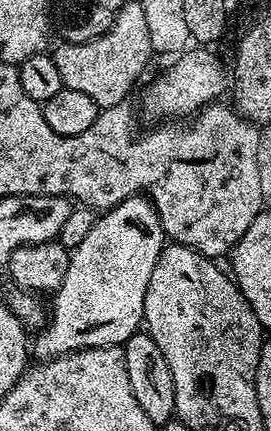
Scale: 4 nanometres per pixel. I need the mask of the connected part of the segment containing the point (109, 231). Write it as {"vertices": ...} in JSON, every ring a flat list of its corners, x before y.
{"vertices":[[146,196,126,197,120,205,114,205,112,209,96,216,93,227,89,227,89,235,85,235,85,239,81,239,81,243,70,250,69,271,65,271,61,287,53,294,55,306,50,306,47,324,34,334,30,342,30,356,36,362,42,363,66,353,75,353,79,349,106,345,121,347,134,333,140,332,149,275,153,275,153,267,157,267,157,259,164,244,165,234,161,219]]}

